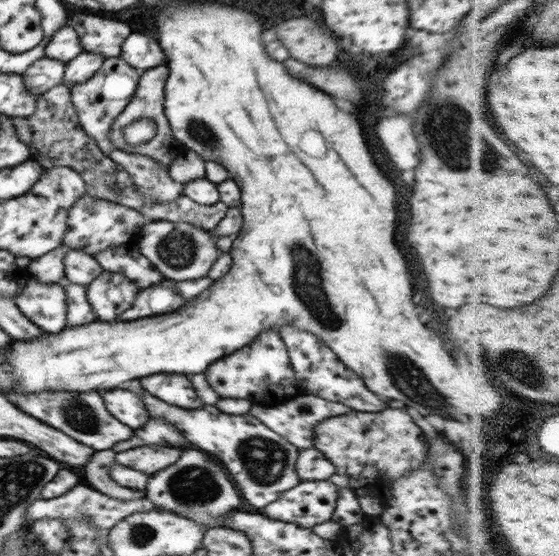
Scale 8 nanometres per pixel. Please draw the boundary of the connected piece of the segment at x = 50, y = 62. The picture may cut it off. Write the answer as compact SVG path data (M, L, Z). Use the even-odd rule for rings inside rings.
M42 57L31 64L21 77L26 90L39 98L53 86L62 84L66 68L66 62Z

